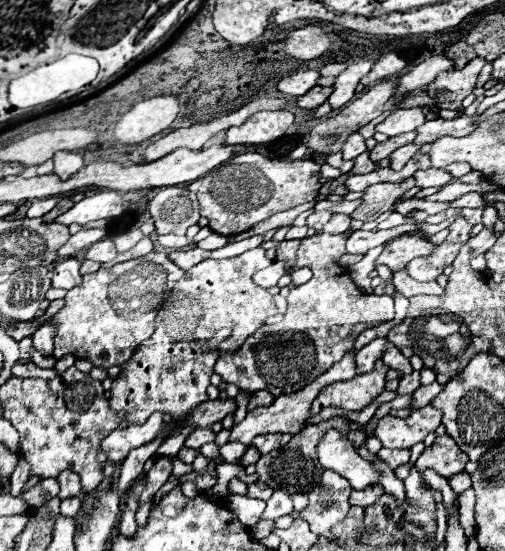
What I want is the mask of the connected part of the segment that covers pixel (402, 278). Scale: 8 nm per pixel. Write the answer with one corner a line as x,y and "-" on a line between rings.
404,268
394,272
394,280
392,282
394,282
394,288
400,294
404,294
406,298
412,298
416,294
434,294
434,296
444,294
444,288
440,288
434,280
432,282
418,282
412,276
408,276
408,272

